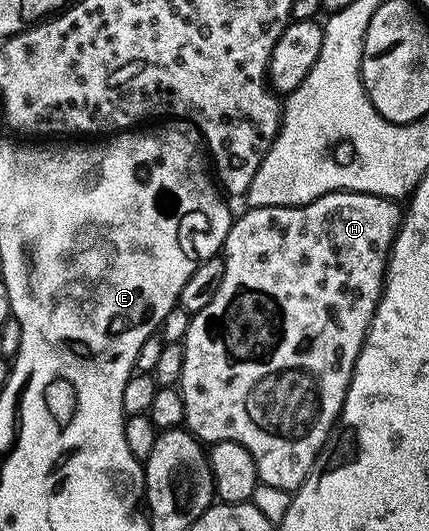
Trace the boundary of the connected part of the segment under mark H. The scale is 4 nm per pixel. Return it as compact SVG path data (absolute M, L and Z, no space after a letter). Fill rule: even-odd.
M330 192L327 196L321 196L311 202L311 204L279 204L277 208L251 208L245 209L246 213L242 217L235 219L230 225L226 242L224 245L224 278L220 282L220 286L216 290L216 294L212 298L212 302L208 302L208 306L204 306L204 310L193 313L190 318L190 325L186 331L186 338L182 344L182 353L184 354L184 366L182 367L182 379L180 381L180 391L182 401L184 402L184 421L185 427L191 436L197 436L199 441L205 442L207 445L219 444L220 442L236 442L240 446L244 446L244 450L248 450L252 454L252 458L256 462L256 470L258 471L258 479L261 483L268 486L276 486L276 490L284 490L288 493L295 493L305 480L310 477L310 473L314 471L319 463L318 455L322 452L322 447L326 444L326 439L330 436L334 424L339 423L342 414L342 404L346 401L346 392L350 389L350 379L354 373L356 366L356 358L362 349L362 343L366 340L366 332L370 329L370 323L374 317L374 312L378 309L378 300L382 297L382 285L386 279L386 262L390 259L390 250L394 247L394 240L398 237L398 230L404 215L403 209L397 208L395 201L388 196L377 196L376 194L368 194L367 192Z

